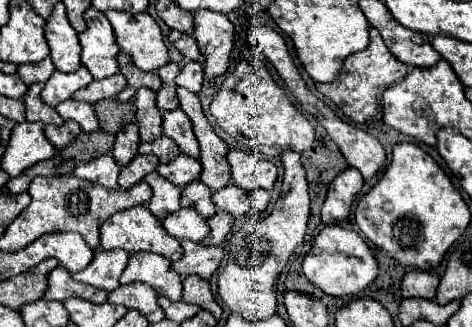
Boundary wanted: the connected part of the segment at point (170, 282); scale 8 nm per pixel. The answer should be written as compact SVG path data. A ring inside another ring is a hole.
M135 252L129 256L127 268L121 274L121 284L145 282L153 286L159 296L181 300L181 276L173 272L171 262L165 256L153 252Z

